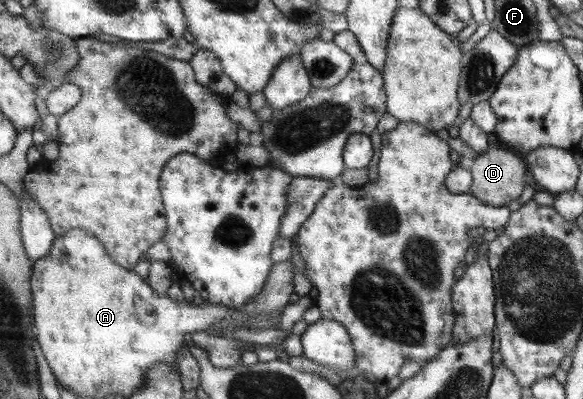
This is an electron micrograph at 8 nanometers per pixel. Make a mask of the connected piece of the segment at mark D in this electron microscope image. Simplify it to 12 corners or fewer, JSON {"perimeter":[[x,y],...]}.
{"perimeter":[[492,143],[467,165],[470,195],[504,207],[524,187],[524,163]]}

